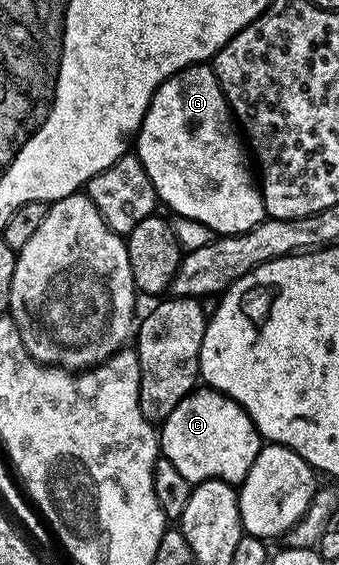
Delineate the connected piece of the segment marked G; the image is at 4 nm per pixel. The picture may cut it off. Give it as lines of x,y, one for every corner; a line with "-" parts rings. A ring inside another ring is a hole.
197,64
195,66
187,66
185,70
179,70
177,74
167,78
167,80
156,89
154,96
150,100
150,104
146,108
146,116
142,120
140,131
136,133
134,153
137,158
142,160
142,168
146,168
146,176
150,176
150,184
154,184
157,199
159,199
163,205
165,202
165,204
173,210
171,213
175,215
175,217
198,220
198,224
206,224
206,228
210,228
213,235
216,236
221,234
241,234
250,228
254,228
259,222
264,221
266,217
264,213
264,196
257,179
254,177
253,167
252,170
248,167
248,162
250,163
249,151
246,149
245,143
242,141
241,135
234,125
234,115
228,108
228,101
222,92
222,88
218,84
216,73
213,72
211,65

